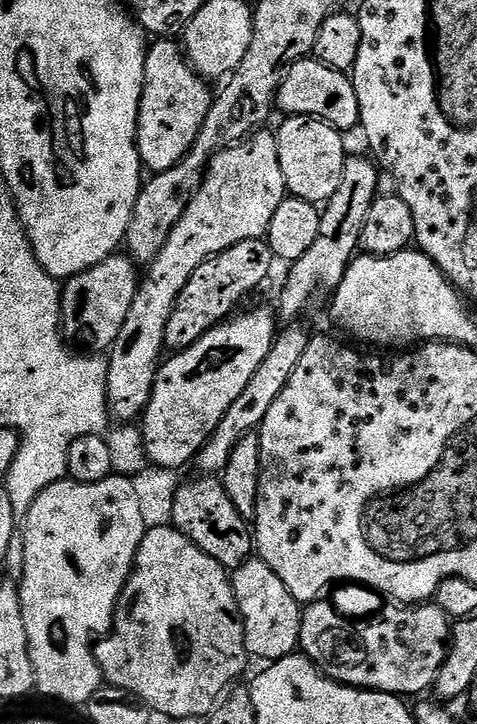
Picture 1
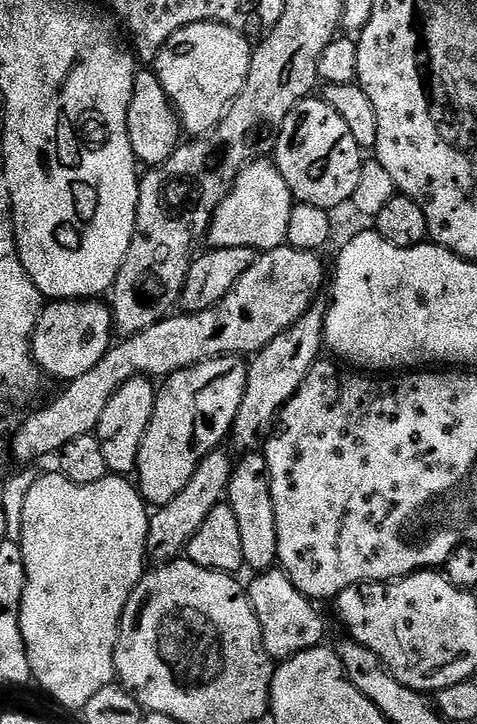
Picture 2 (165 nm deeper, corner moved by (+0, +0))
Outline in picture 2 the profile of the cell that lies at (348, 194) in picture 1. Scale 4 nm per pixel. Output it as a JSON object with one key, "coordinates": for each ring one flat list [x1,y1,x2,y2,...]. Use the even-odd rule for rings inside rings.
{"coordinates":[[313,302,306,314,302,314,302,318,294,322,294,326,278,334,274,342,270,342,261,352,251,357,242,406,238,406,238,414,234,418,230,433,230,444,233,444,231,447,237,453,260,452,263,449,274,431,284,403,296,393,298,386,302,386,306,374,321,355,325,347,324,317,328,314,328,304,320,303]]}

